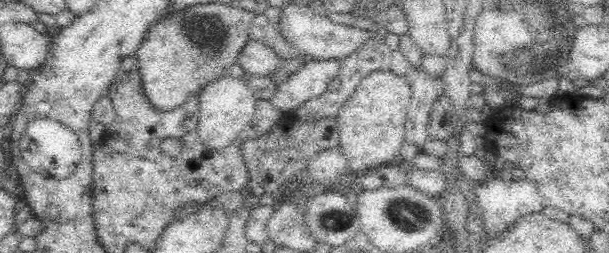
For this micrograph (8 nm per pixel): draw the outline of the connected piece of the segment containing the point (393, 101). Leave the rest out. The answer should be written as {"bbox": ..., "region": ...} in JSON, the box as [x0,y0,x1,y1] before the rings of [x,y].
{"bbox":[336,69,412,172],"region":[[[391,69],[373,70],[369,72],[355,92],[344,102],[344,105],[336,114],[338,122],[338,141],[339,147],[349,161],[349,172],[365,172],[370,167],[378,167],[395,163],[405,156],[405,129],[404,124],[410,108],[412,99],[412,88],[403,75],[397,75]]]}

